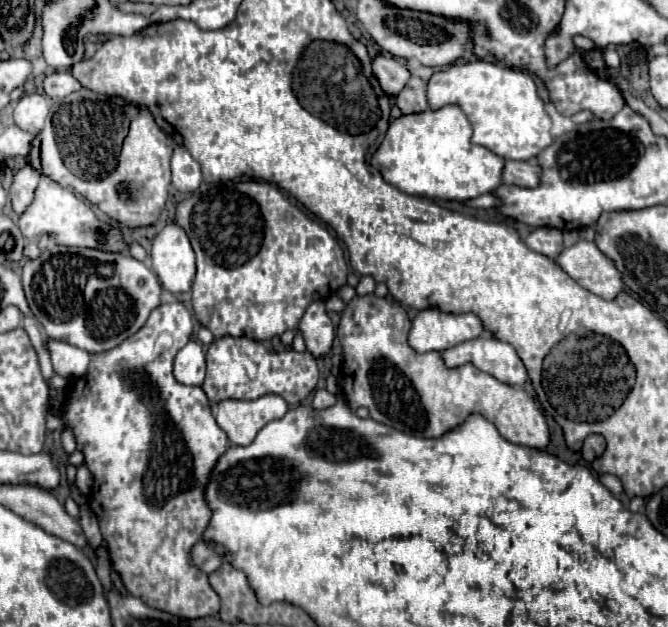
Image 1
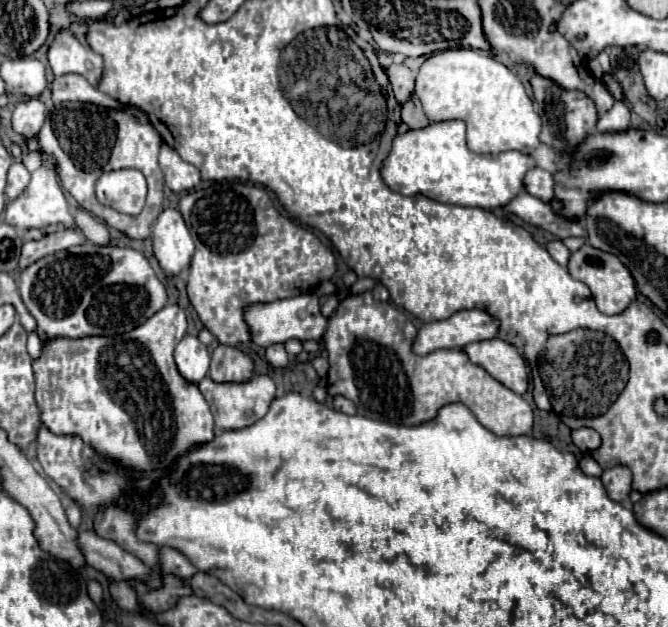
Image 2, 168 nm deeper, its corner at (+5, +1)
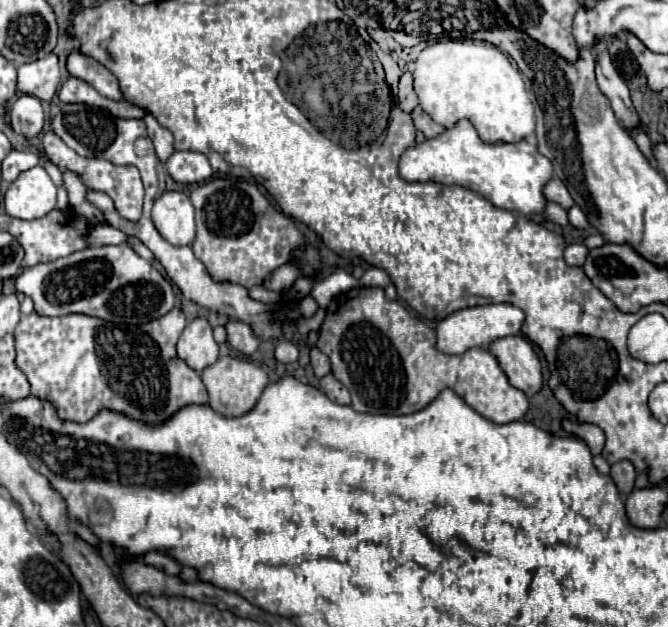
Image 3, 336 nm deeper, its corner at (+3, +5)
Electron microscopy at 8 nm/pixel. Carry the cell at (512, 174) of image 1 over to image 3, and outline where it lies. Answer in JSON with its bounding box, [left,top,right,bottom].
[544,177,574,209]

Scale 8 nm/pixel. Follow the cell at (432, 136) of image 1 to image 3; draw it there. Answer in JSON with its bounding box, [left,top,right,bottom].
[398,119,552,215]

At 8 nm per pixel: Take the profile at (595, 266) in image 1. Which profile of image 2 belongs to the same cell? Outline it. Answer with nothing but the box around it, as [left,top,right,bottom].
[568,243,638,315]

